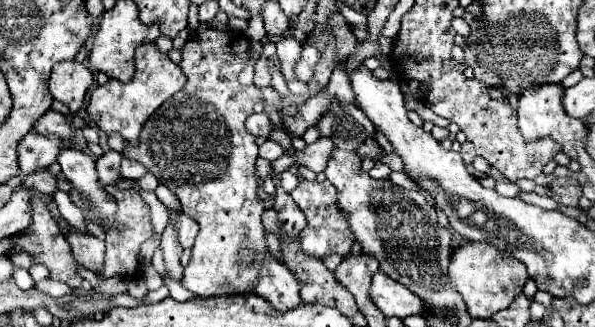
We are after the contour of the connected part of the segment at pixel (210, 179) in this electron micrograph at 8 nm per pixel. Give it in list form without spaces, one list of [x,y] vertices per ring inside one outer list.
[[[215,28],[197,32],[183,46],[181,70],[187,76],[187,84],[179,94],[169,98],[169,102],[161,104],[153,112],[153,116],[145,122],[139,144],[131,146],[125,142],[125,158],[137,160],[149,172],[157,176],[157,180],[169,190],[173,190],[183,204],[185,212],[199,222],[199,234],[193,244],[191,262],[183,274],[183,286],[197,296],[221,296],[227,292],[249,292],[257,282],[257,266],[261,266],[261,254],[265,254],[265,230],[261,224],[263,202],[257,198],[257,168],[255,162],[259,158],[257,144],[251,134],[245,130],[245,120],[253,114],[253,104],[261,100],[261,92],[255,86],[241,86],[237,74],[247,66],[251,58],[249,40],[239,34],[219,32]]]

